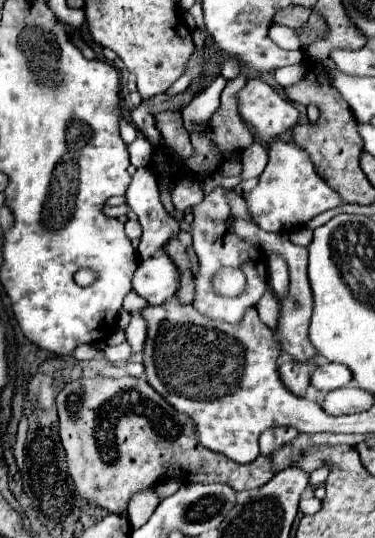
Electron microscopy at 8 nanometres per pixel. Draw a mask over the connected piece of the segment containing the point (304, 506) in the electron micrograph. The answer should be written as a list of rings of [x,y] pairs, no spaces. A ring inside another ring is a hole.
[[[303,498],[299,502],[299,510],[303,514],[315,514],[315,512],[321,510],[321,500],[317,500],[317,498]]]

